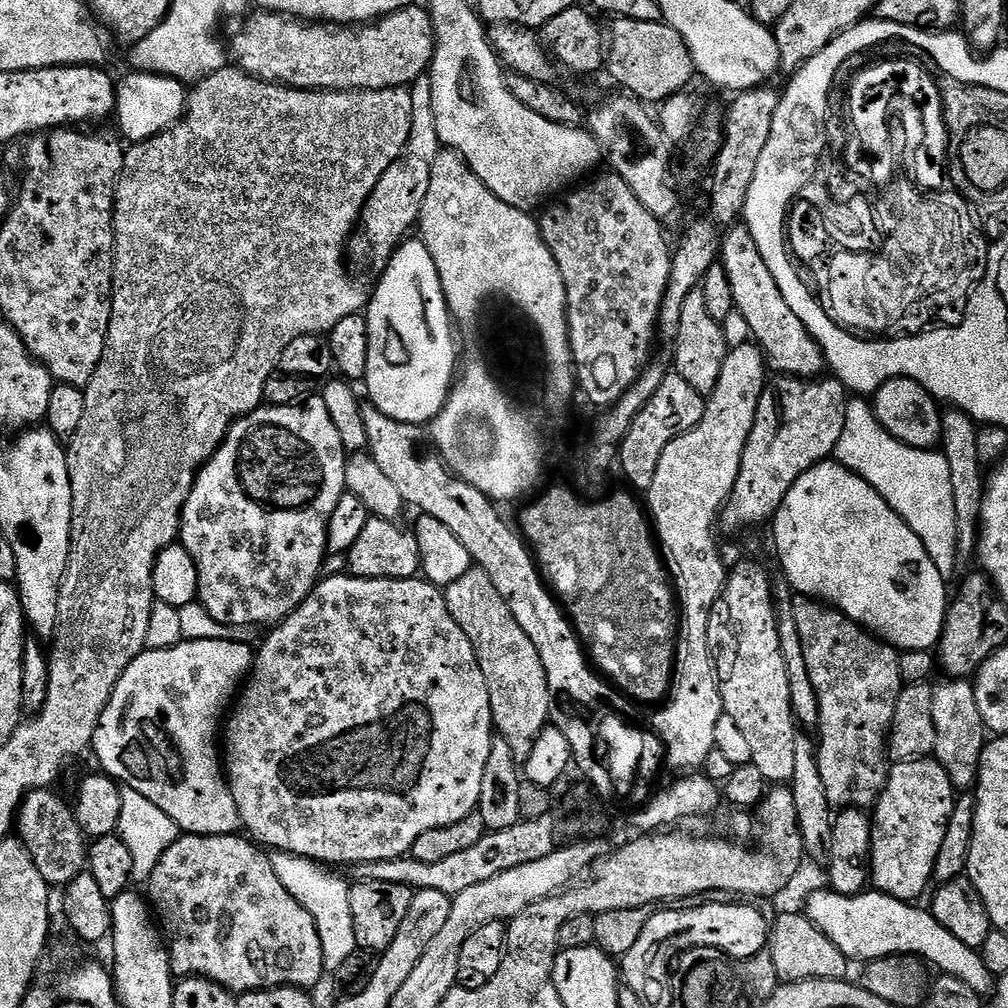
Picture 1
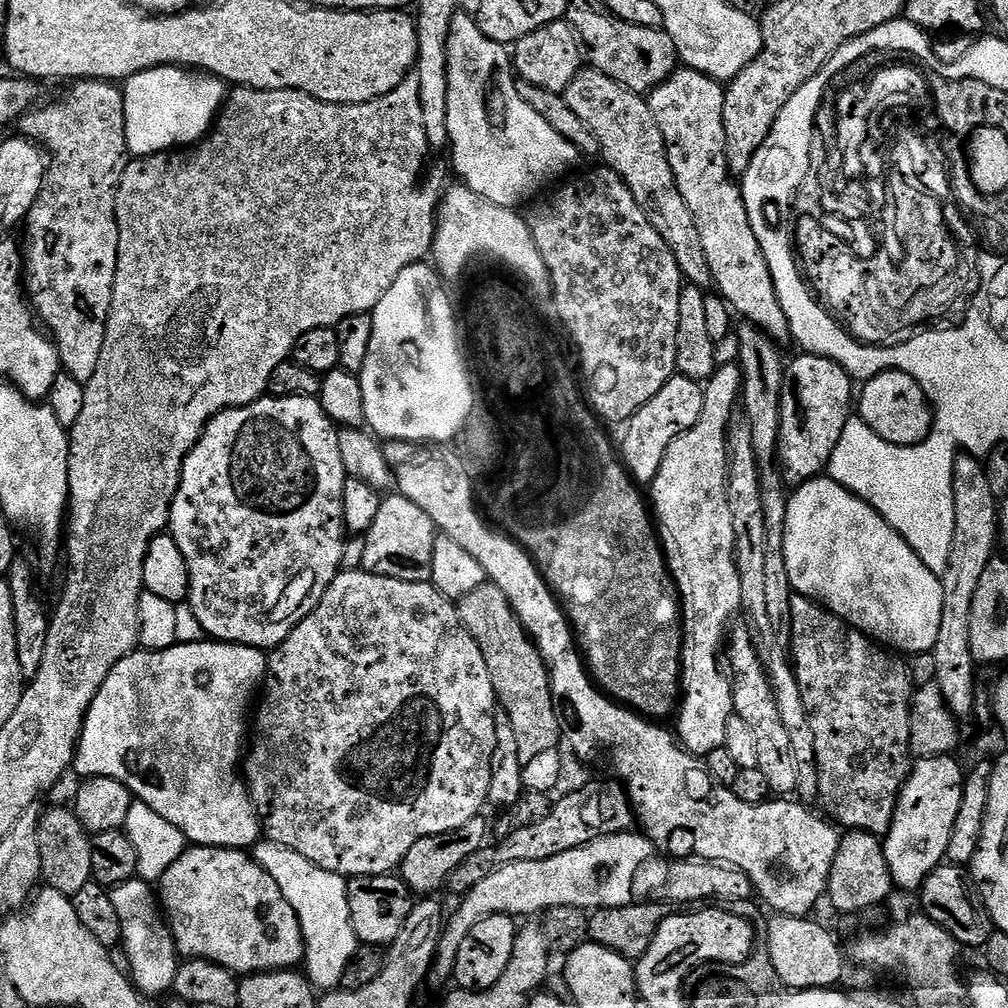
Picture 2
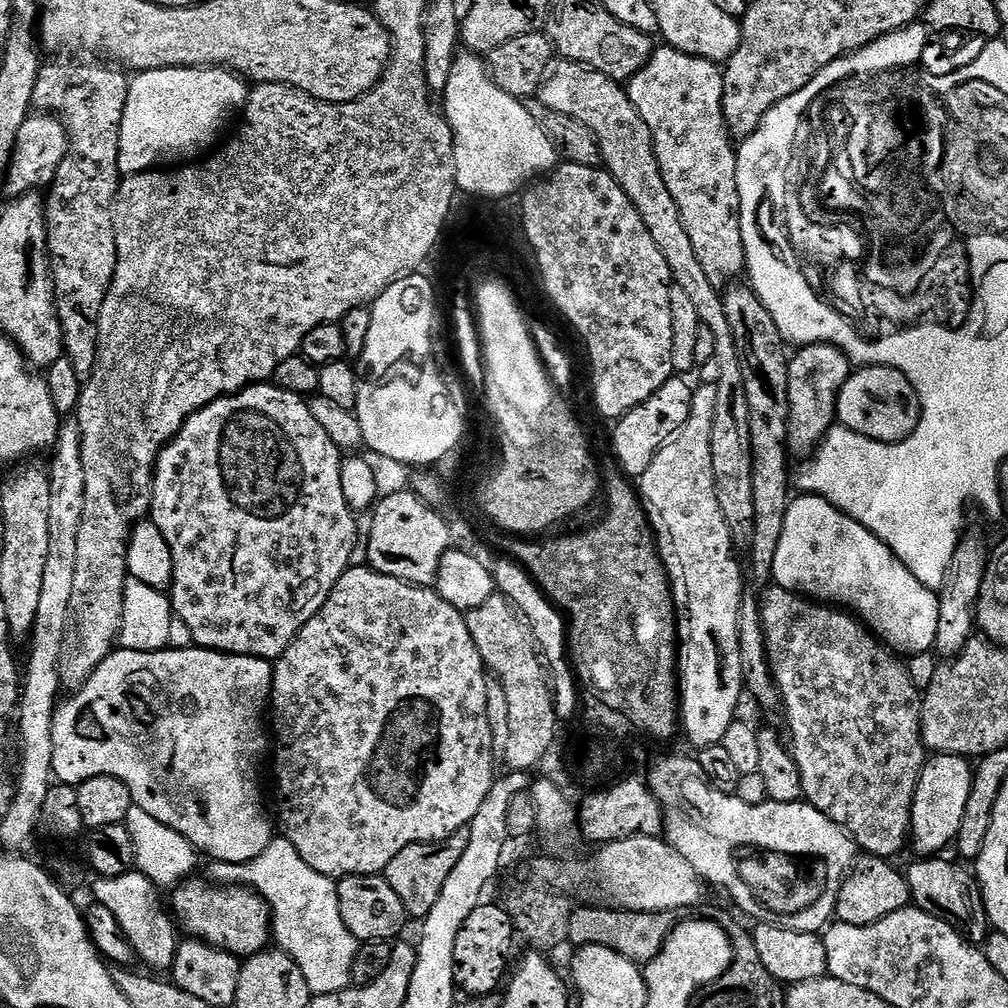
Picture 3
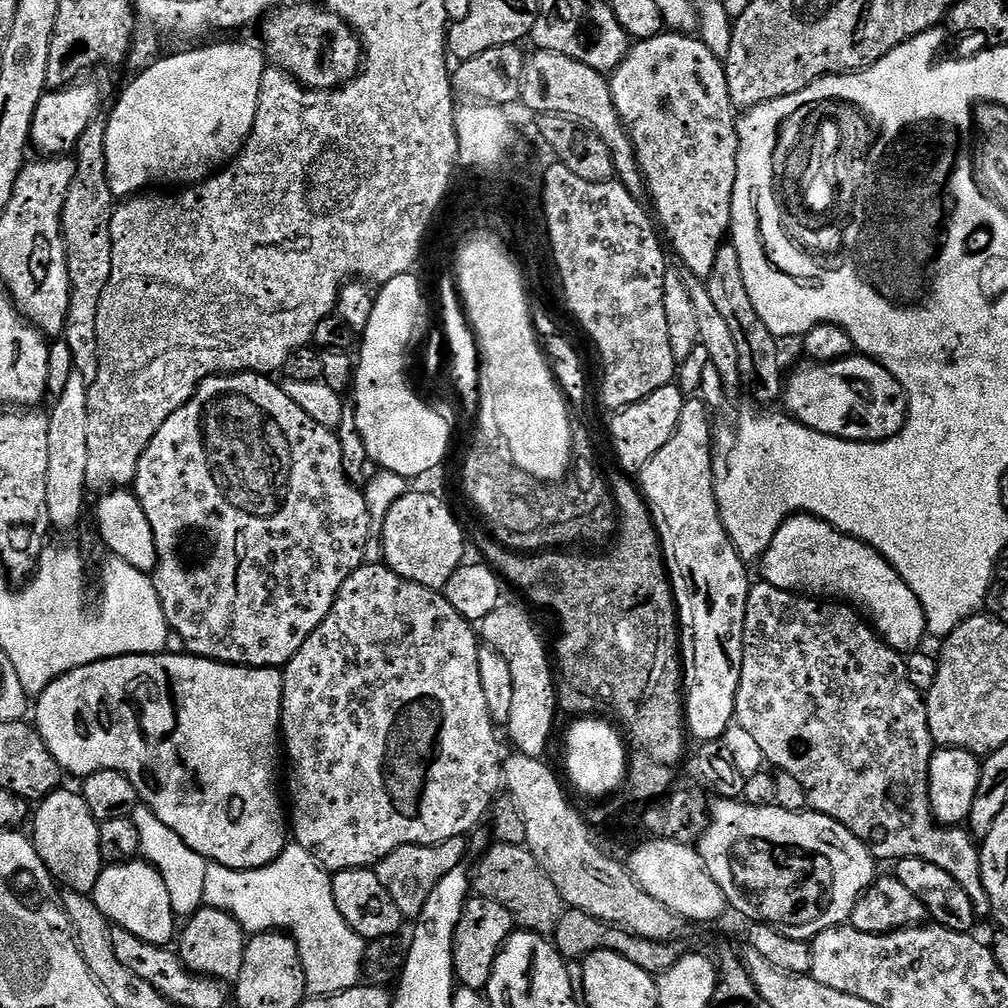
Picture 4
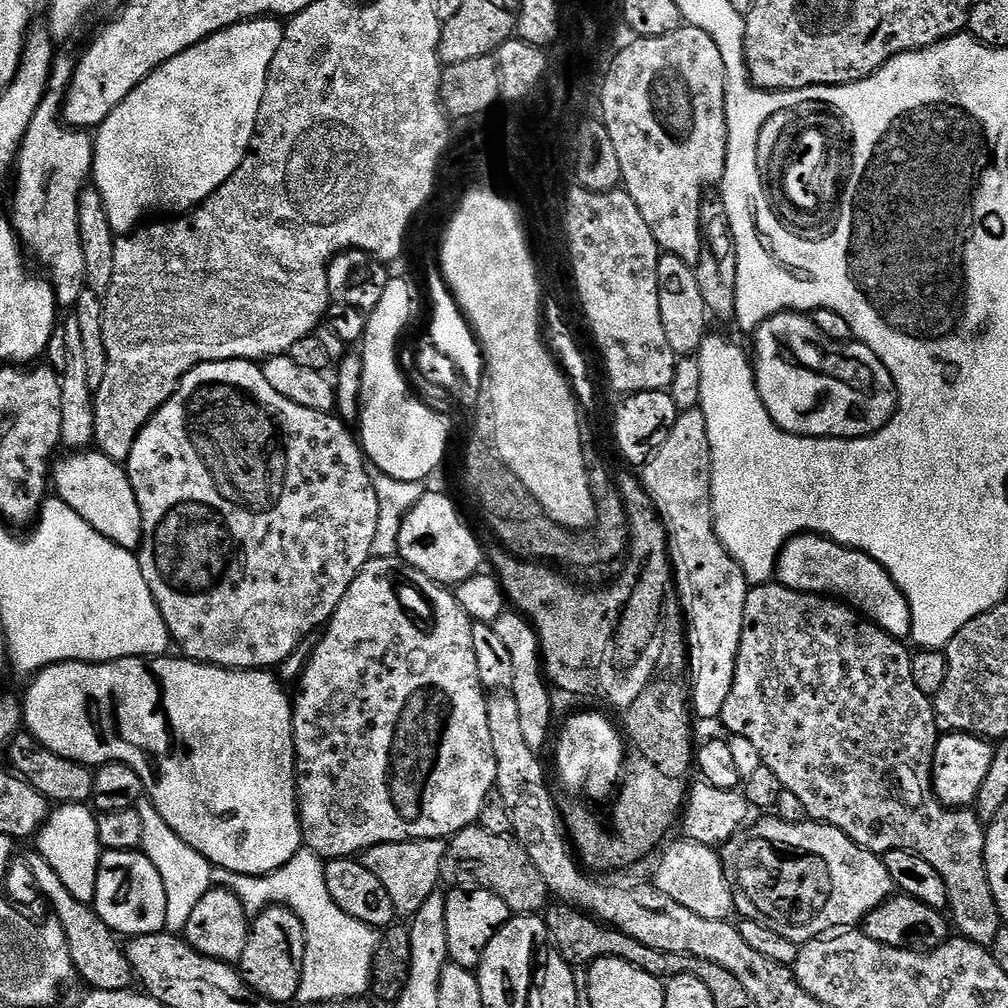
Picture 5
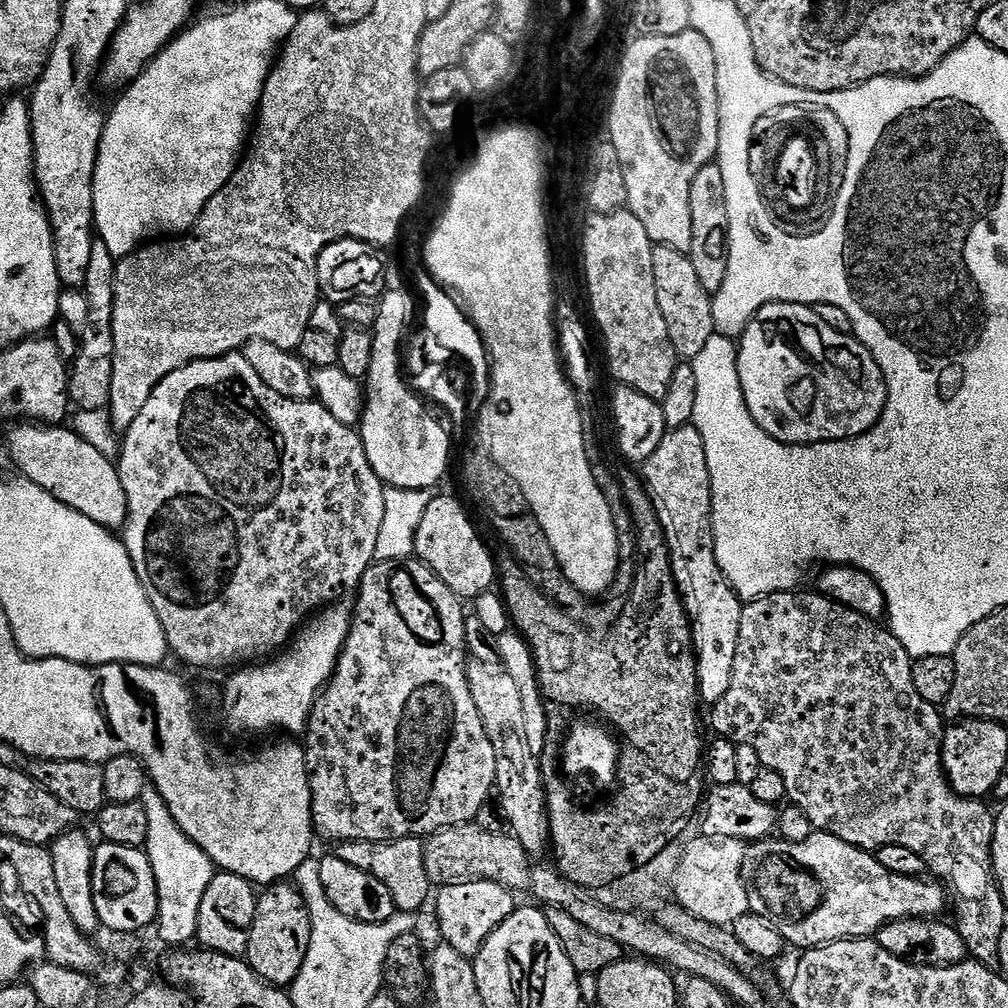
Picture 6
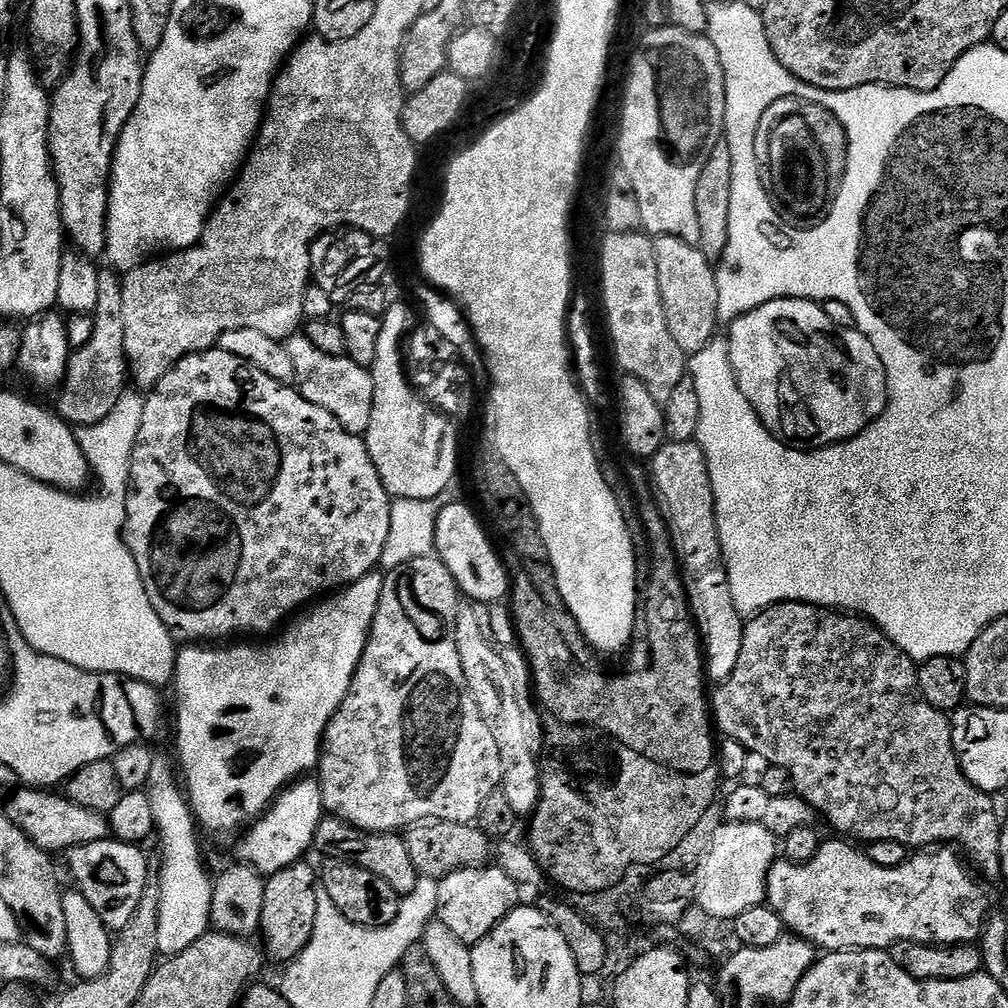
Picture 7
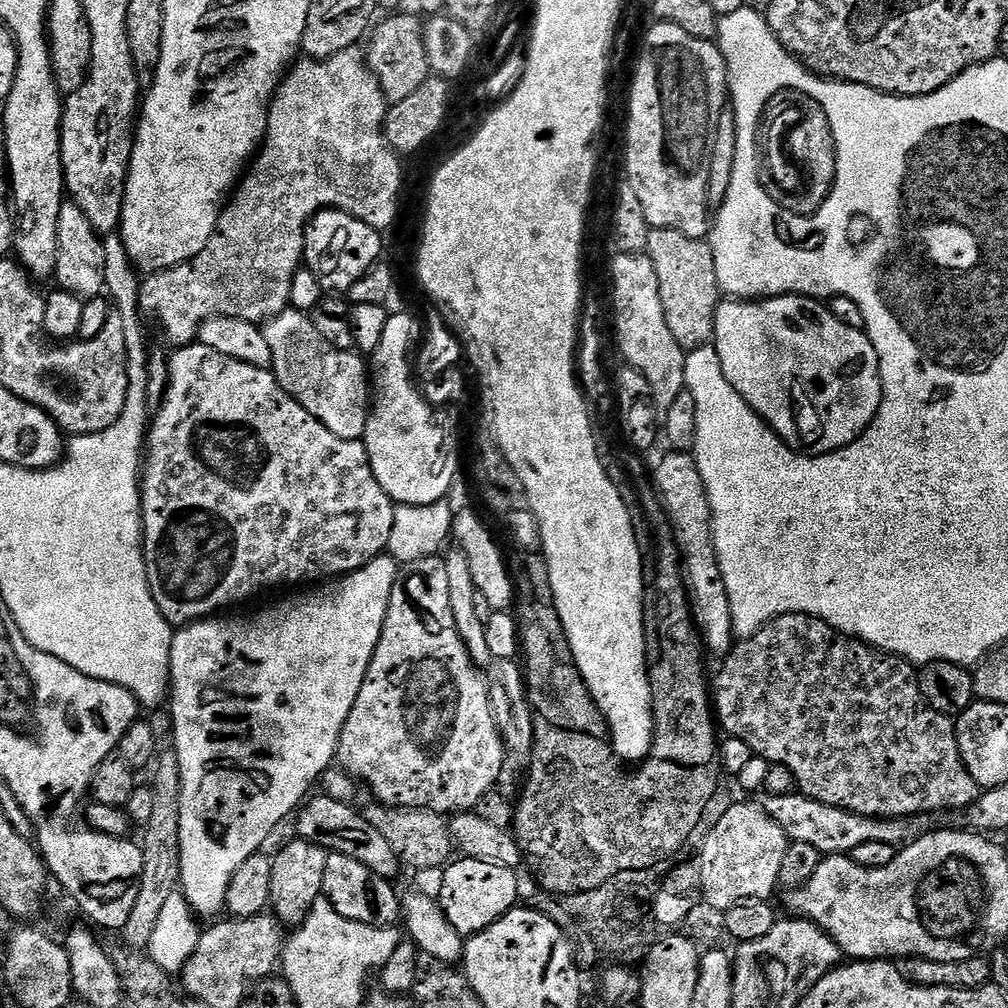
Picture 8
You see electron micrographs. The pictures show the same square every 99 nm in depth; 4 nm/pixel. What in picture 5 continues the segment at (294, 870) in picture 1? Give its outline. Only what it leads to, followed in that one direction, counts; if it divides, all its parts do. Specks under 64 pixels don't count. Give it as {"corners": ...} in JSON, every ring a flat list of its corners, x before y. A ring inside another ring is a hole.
{"corners":[[213,867,212,883,221,888,229,888,249,914,280,905,300,916,306,934,306,958,302,982,296,995,299,1003,331,1005,337,1000,363,997,363,992,367,993,372,983,372,959,378,939,377,929,350,918,350,914,342,911,328,897,323,875,304,877,300,872,293,876,290,873,291,871,284,870,271,872,268,876,247,876],[304,887,308,887,305,892],[304,896,308,899,305,904]]}

